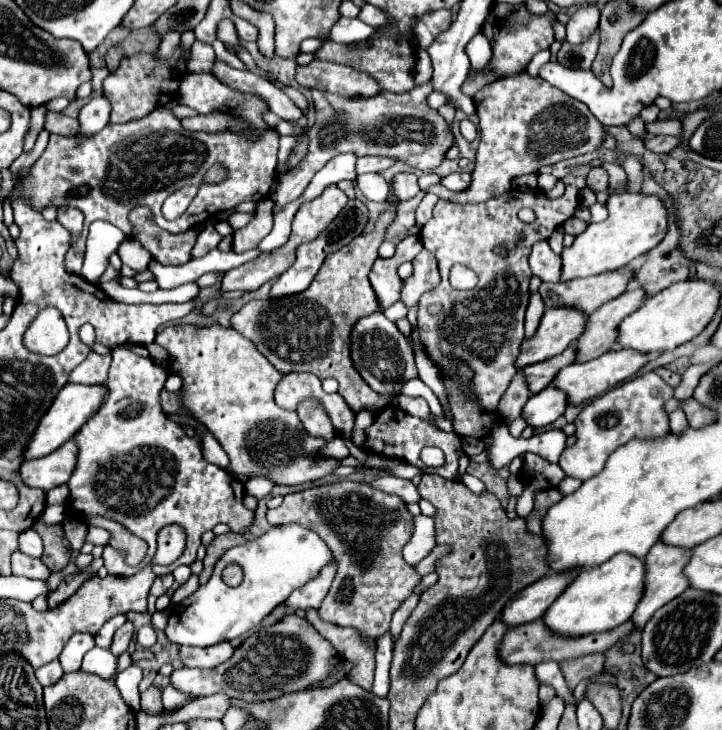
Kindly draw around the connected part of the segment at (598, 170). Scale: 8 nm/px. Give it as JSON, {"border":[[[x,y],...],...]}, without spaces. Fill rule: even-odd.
{"border":[[[594,166],[590,170],[590,174],[588,174],[586,184],[592,190],[604,190],[604,188],[608,188],[608,172],[604,172],[602,166]]]}

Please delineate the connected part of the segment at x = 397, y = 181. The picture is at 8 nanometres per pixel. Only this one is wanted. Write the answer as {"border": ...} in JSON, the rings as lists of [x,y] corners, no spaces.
{"border":[[[404,172],[404,174],[396,174],[390,182],[392,190],[396,192],[396,198],[398,200],[408,200],[408,198],[414,198],[418,194],[418,176],[416,174],[410,174],[410,172]]]}

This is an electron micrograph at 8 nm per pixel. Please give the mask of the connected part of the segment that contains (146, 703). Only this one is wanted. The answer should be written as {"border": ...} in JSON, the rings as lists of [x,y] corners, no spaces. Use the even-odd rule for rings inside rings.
{"border":[[[150,686],[146,692],[142,692],[142,710],[160,712],[160,688]]]}

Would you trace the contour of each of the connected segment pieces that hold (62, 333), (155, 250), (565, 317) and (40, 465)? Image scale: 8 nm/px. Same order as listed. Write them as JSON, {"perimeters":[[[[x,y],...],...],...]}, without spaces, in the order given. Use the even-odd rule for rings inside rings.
{"perimeters":[[[[42,308],[36,314],[36,320],[24,332],[24,346],[30,352],[56,356],[68,344],[68,328],[64,324],[64,316],[60,316],[58,308]]],[[[134,208],[130,212],[130,222],[134,226],[134,238],[142,242],[146,250],[152,252],[154,260],[160,264],[184,264],[190,260],[190,250],[196,242],[196,232],[188,230],[184,234],[168,234],[152,222],[148,208]]],[[[548,308],[534,336],[526,338],[516,358],[516,368],[548,360],[564,352],[584,330],[586,316],[574,308]]],[[[68,440],[58,450],[50,452],[44,458],[22,462],[20,476],[28,488],[40,488],[44,492],[66,484],[74,466],[76,466],[76,444]]]]}

